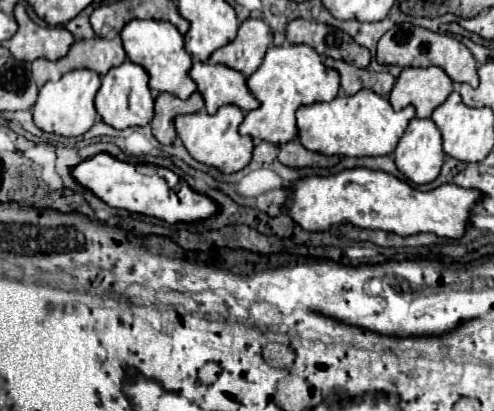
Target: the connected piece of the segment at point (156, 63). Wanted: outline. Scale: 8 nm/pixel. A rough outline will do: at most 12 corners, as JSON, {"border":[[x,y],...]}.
{"border":[[131,20],[123,48],[149,88],[189,98],[193,58],[171,22]]}

